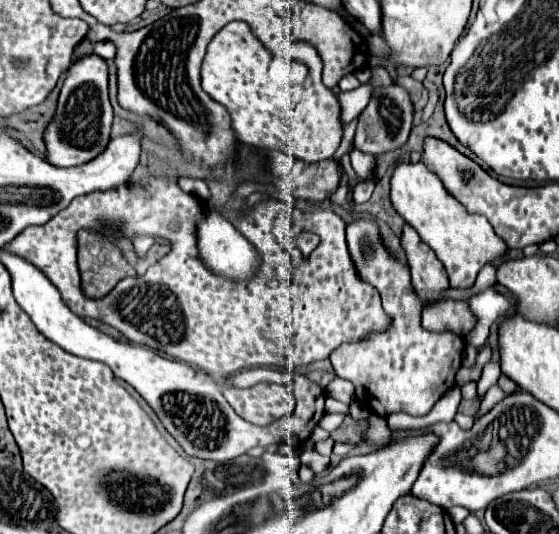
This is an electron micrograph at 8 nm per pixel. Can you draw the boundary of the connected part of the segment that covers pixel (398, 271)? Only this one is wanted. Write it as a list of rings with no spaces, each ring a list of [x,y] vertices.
[[[355,221],[347,225],[347,245],[357,273],[381,293],[383,307],[393,319],[393,325],[379,335],[339,345],[329,357],[333,369],[337,377],[349,379],[355,385],[357,401],[375,415],[389,417],[391,413],[407,413],[423,417],[445,395],[445,391],[455,385],[465,341],[453,331],[435,333],[421,325],[419,299],[411,287],[409,267],[395,261],[389,251],[383,249],[375,223]]]

